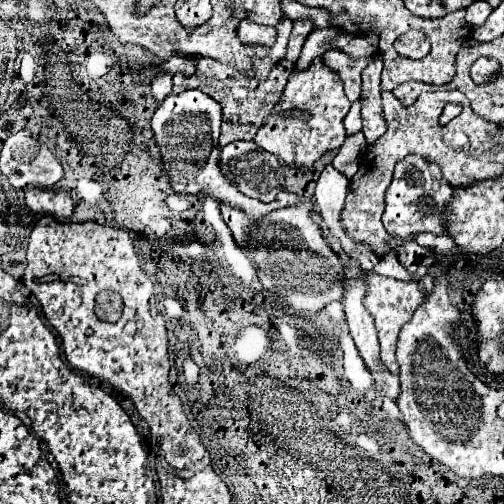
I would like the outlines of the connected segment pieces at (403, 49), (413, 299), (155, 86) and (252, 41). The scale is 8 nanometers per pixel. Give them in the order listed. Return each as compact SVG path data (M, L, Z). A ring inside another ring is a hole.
M418 30L414 32L408 32L406 36L400 36L396 42L394 42L396 50L404 56L410 56L410 58L424 58L428 52L430 52L430 42L426 40L424 34L420 34Z
M372 270L366 272L366 294L364 294L364 306L370 312L370 316L376 322L376 330L378 330L378 340L380 340L380 360L382 364L396 376L400 372L400 366L396 364L396 340L400 334L400 328L412 320L416 308L420 304L424 304L424 298L428 294L424 290L420 290L420 286L416 282L402 282L402 280L394 280L394 278L384 278Z
M158 74L158 78L152 82L152 96L162 102L172 92L172 76L170 74Z
M242 20L236 28L236 36L240 38L242 44L246 46L264 46L264 48L272 48L272 44L276 42L278 30L274 26L264 26L264 24L256 24L252 20Z

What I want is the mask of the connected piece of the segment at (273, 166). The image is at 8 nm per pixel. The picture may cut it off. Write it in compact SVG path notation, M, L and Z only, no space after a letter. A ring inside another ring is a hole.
M232 142L224 146L220 154L220 170L224 178L236 184L242 194L256 198L260 202L272 202L276 194L284 188L284 172L278 164L278 158L272 156L272 152L264 152L262 148L256 148L254 142Z

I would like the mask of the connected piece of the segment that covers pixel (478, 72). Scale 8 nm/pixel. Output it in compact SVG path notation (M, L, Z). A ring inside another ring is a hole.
M478 58L472 66L472 78L476 80L476 84L482 84L486 80L490 80L496 72L498 72L498 62L492 58Z

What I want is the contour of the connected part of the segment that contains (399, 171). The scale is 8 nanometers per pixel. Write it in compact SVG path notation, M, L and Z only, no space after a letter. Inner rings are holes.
M408 156L396 164L394 180L386 190L386 210L382 216L384 228L394 238L414 238L422 232L432 232L436 236L446 236L446 208L452 200L452 186L442 178L442 172L436 164L426 162L422 156Z

